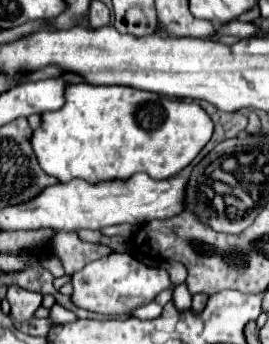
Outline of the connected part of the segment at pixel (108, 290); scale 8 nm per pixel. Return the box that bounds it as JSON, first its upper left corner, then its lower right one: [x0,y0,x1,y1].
[72,253,174,315]

